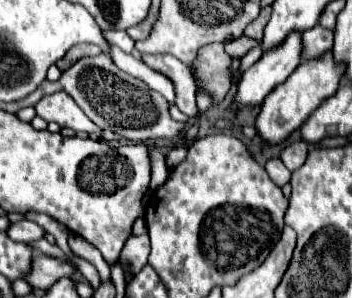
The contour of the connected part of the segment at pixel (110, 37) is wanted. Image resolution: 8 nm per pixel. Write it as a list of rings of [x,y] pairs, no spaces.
[[[109,30],[104,31],[103,36],[110,43],[117,45],[126,53],[131,53],[134,49],[135,42],[129,37],[126,31]]]

